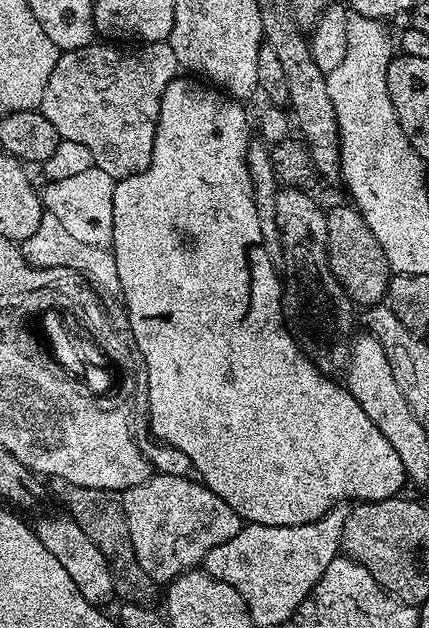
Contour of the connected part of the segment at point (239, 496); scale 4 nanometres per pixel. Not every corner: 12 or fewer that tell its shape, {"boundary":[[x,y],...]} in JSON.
{"boundary":[[241,100],[112,195],[149,432],[243,522],[406,472],[286,330]]}

